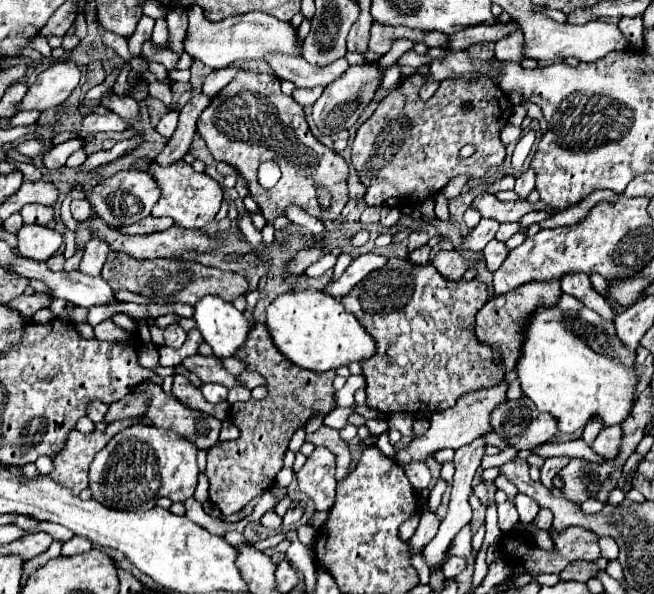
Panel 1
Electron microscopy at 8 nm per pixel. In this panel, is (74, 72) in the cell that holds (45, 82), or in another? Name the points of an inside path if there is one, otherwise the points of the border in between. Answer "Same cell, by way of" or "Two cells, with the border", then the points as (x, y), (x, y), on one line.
Same cell, by way of (59, 83)

